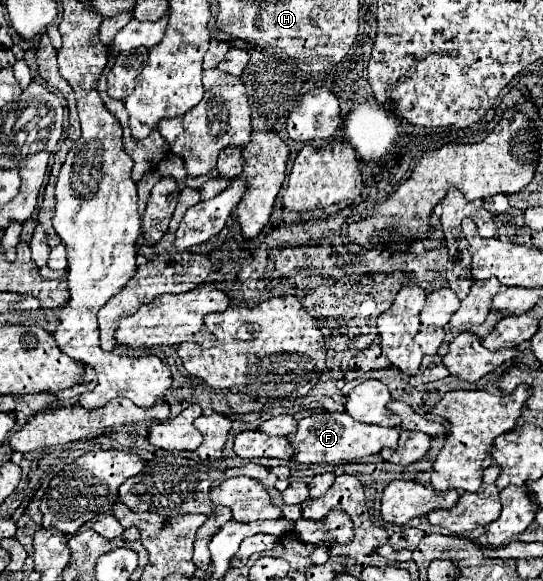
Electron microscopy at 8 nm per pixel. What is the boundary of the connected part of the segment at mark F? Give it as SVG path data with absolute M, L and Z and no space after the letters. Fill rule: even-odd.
M346 412L310 414L298 422L298 430L288 436L294 448L294 460L304 464L348 464L356 458L378 454L382 448L398 444L398 428L380 428L374 424L360 424Z

